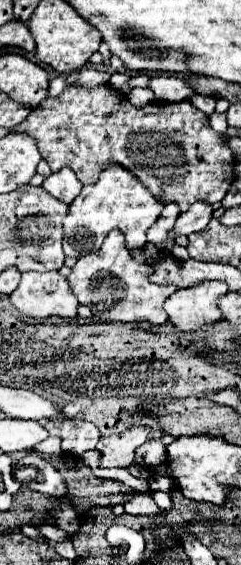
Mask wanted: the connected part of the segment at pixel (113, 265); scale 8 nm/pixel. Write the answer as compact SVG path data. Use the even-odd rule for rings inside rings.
M111 230L95 254L81 256L77 264L71 268L67 276L71 290L79 298L81 304L91 306L93 316L107 322L131 322L131 324L163 324L167 314L163 310L163 302L177 290L175 286L159 286L147 280L151 274L149 264L137 262L125 246L125 236L119 230Z

